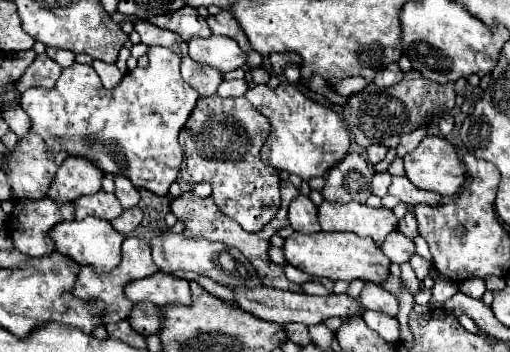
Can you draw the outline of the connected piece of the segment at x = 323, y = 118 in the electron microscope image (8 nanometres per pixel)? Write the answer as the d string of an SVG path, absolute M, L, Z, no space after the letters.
M276 75L270 77L268 87L252 85L244 95L260 113L270 111L272 131L262 145L260 159L274 169L294 173L304 181L310 181L312 177L322 177L346 155L350 147L350 135L342 117L330 107L304 97L304 93L296 85L288 81L280 83Z

